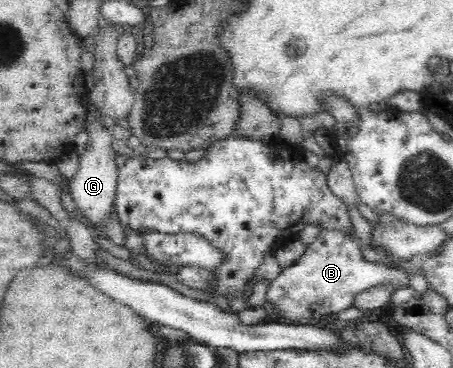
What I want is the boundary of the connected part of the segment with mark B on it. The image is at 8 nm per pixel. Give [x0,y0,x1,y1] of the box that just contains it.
[266,227,410,325]

